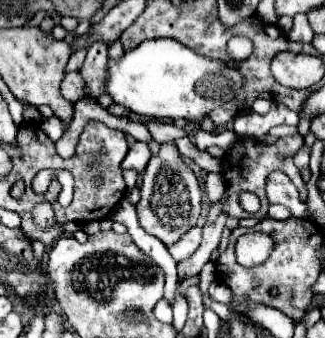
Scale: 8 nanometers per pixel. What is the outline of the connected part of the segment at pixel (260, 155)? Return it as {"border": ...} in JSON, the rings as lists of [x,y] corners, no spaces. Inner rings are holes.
{"border":[[[296,133],[294,137],[284,137],[284,139],[278,139],[278,143],[272,143],[272,145],[264,145],[262,141],[256,141],[256,139],[248,139],[244,137],[242,143],[238,141],[224,157],[224,179],[228,183],[228,199],[224,203],[224,211],[232,217],[238,217],[238,219],[244,219],[244,217],[258,217],[258,219],[264,219],[266,217],[266,211],[268,211],[268,199],[266,199],[266,193],[264,193],[264,183],[266,183],[266,177],[280,169],[284,171],[288,177],[294,181],[294,185],[298,185],[298,191],[300,191],[300,199],[306,199],[306,183],[302,181],[300,177],[300,171],[296,169],[296,165],[290,161],[284,161],[284,157],[294,157],[294,153],[302,147],[304,139],[300,133]],[[240,191],[250,191],[250,193],[256,193],[256,197],[260,199],[260,211],[258,213],[248,213],[240,207],[238,203],[238,193]]]}

